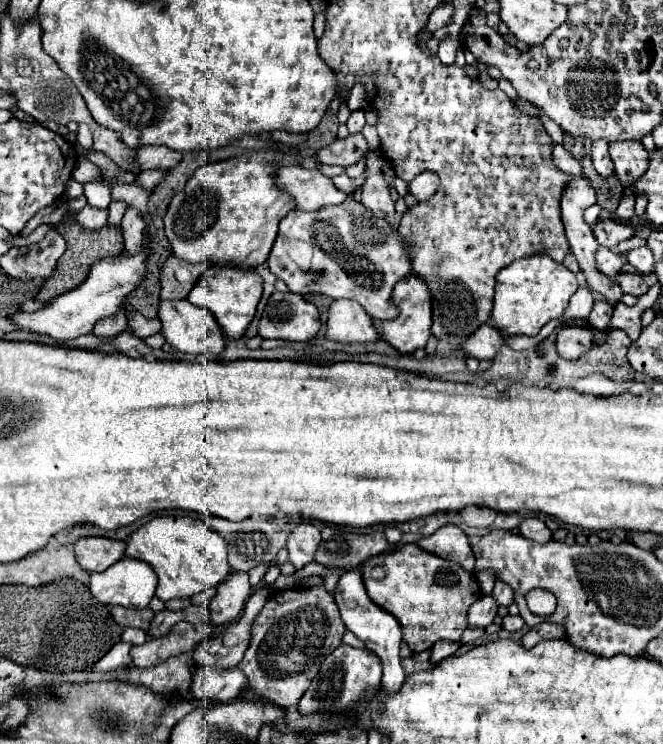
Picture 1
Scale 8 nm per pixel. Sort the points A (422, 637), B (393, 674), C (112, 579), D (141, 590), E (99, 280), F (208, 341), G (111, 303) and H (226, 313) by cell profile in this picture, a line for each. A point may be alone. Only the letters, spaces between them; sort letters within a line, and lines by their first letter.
A
B
C D
E G
F
H

